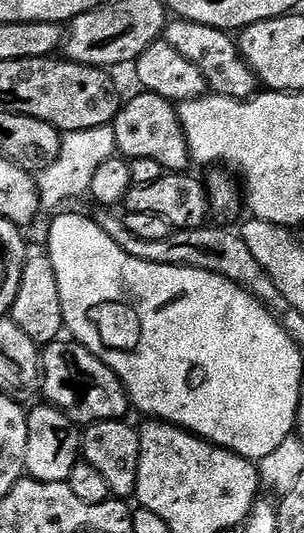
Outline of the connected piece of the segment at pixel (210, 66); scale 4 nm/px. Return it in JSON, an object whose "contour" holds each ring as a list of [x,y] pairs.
{"contour":[[[173,18],[165,25],[163,42],[167,46],[172,46],[174,50],[179,50],[179,54],[183,54],[187,62],[199,66],[210,93],[236,100],[248,100],[250,96],[257,95],[259,81],[255,70],[247,66],[247,62],[241,57],[241,50],[237,47],[236,39],[226,29],[212,28],[203,26],[199,22]]]}

